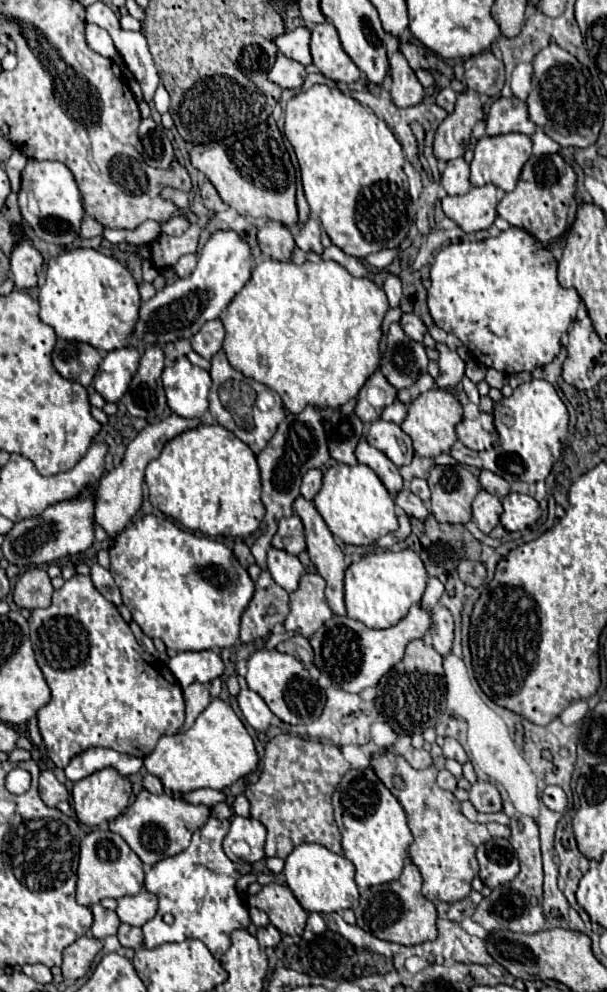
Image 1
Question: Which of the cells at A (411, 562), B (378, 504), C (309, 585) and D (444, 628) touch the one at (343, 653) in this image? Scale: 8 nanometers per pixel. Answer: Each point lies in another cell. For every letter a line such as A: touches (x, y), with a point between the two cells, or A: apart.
A: touches (382, 628)
B: apart
C: touches (320, 627)
D: touches (431, 623)

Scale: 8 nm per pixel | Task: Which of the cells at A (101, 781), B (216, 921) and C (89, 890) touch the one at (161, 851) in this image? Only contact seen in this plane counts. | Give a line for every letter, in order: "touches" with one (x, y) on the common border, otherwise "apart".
A: touches (118, 815)
B: touches (181, 851)
C: touches (127, 844)

